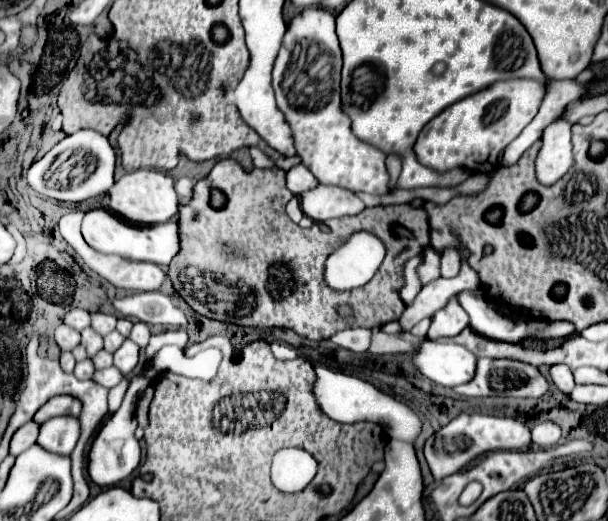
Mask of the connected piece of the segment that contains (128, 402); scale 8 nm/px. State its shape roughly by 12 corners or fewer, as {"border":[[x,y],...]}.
{"border":[[134,375],[116,413],[88,453],[100,487],[126,479],[140,463],[136,403],[152,383]]}

